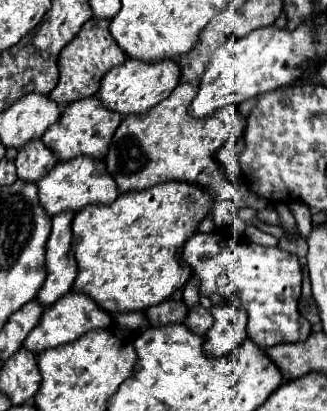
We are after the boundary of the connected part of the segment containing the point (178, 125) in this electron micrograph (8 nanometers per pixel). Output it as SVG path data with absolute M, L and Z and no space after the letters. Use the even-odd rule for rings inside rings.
M180 83L164 101L160 101L160 105L154 105L148 111L148 117L122 119L104 159L108 173L116 179L122 193L142 191L164 181L188 181L210 189L218 201L234 199L236 187L230 187L224 167L218 161L218 151L234 133L240 135L244 131L246 119L238 105L228 105L202 119L192 117L188 107L196 93L198 85Z

